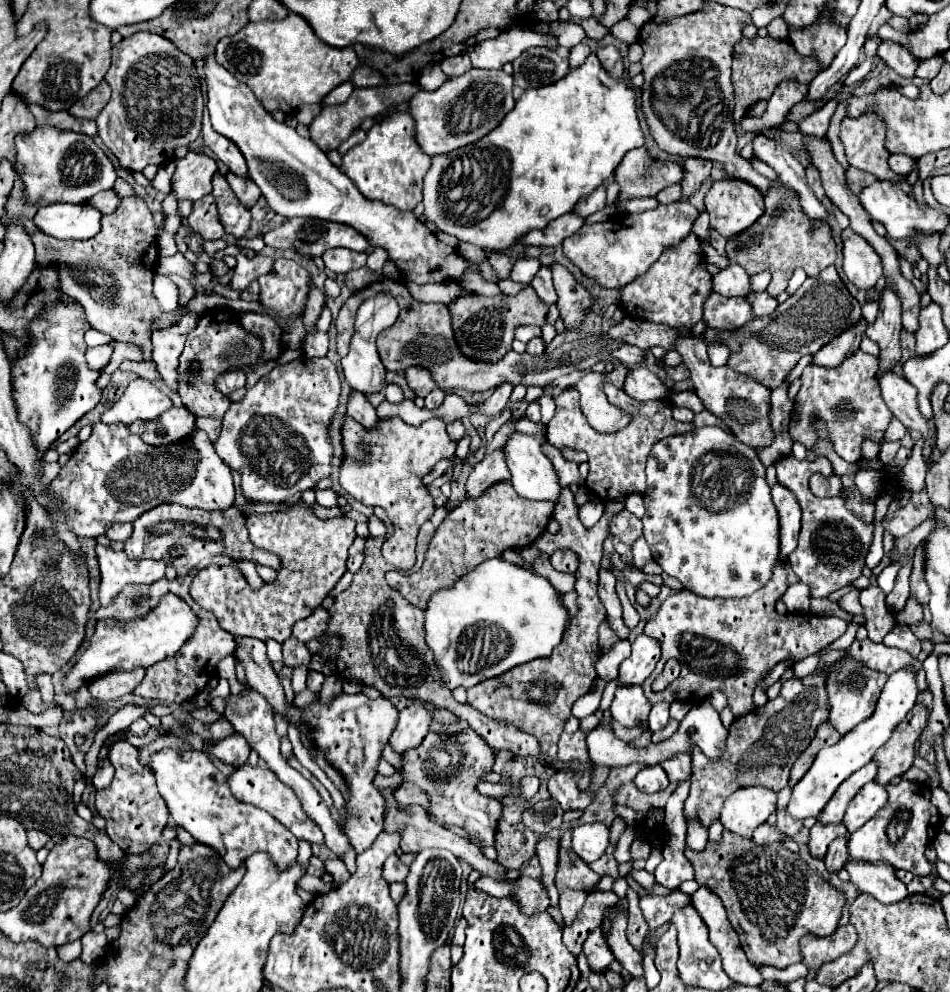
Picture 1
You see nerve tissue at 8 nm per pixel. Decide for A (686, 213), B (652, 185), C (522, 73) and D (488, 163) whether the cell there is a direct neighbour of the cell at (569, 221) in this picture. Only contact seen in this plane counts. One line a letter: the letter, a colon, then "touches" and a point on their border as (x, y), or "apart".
A: touches (571, 234)
B: apart
C: apart
D: touches (545, 226)

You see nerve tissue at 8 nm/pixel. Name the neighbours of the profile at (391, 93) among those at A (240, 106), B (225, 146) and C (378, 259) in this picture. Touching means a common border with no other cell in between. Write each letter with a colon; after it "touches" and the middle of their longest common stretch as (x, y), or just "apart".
A: touches (316, 144)
B: apart
C: apart

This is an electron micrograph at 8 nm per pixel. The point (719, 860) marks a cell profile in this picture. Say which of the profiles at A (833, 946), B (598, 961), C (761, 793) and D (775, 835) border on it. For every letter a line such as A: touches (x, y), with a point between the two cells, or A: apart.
A: touches (812, 934)
B: apart
C: touches (737, 834)
D: touches (765, 844)

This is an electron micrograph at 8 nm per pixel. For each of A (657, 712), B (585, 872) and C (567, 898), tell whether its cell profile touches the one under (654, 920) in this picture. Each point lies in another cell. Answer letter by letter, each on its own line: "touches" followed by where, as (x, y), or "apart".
A: apart
B: apart
C: apart

